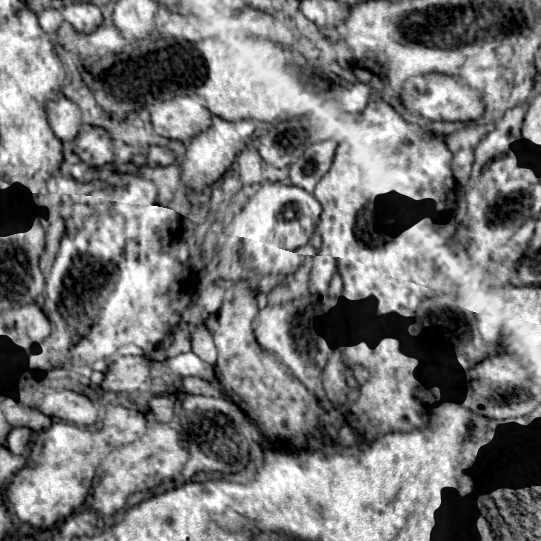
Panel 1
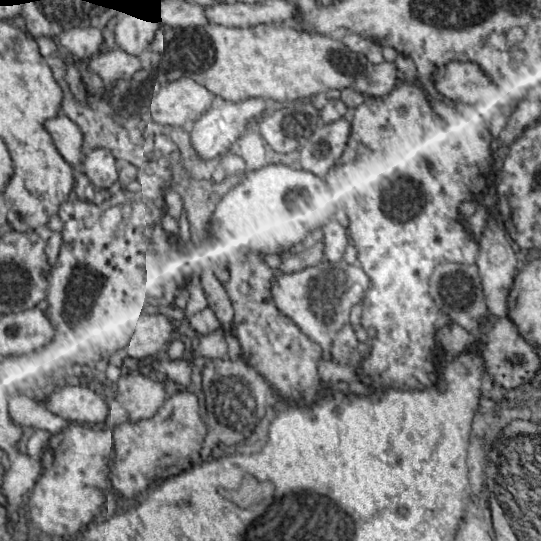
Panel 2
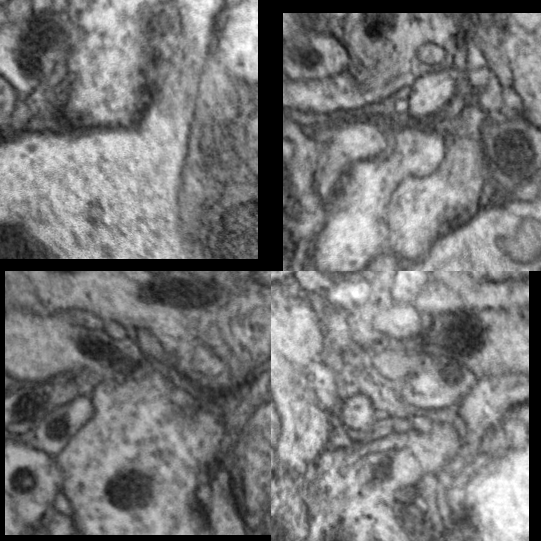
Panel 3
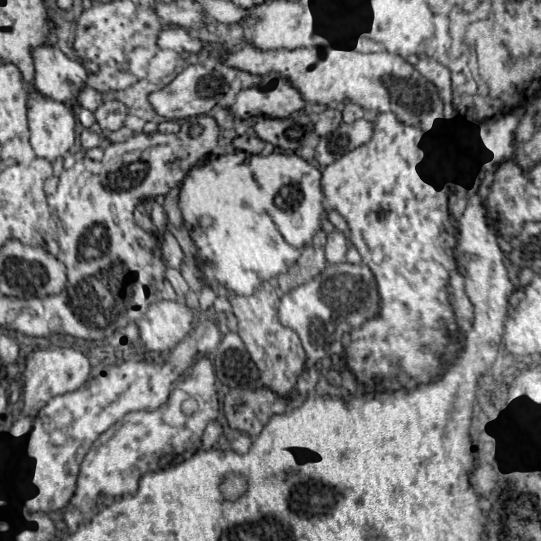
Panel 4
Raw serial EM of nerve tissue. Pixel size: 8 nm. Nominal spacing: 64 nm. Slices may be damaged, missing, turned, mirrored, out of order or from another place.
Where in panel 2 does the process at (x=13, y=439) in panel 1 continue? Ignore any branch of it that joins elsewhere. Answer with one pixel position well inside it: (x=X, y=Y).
(x=40, y=440)

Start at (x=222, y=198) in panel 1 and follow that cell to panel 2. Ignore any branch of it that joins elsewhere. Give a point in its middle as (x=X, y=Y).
(x=230, y=165)

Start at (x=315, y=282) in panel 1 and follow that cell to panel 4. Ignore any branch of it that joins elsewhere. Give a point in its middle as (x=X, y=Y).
(x=337, y=246)

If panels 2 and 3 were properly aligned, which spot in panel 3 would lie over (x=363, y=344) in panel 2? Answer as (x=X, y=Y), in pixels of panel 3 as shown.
(x=66, y=89)

